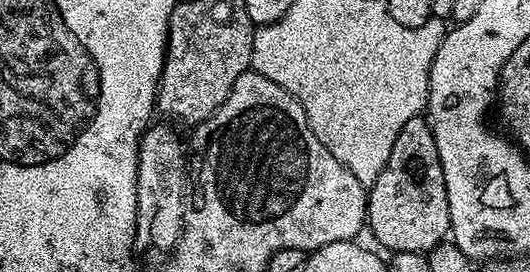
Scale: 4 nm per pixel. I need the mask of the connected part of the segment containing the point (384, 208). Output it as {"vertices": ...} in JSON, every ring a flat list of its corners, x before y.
{"vertices":[[419,114,408,118,408,122,404,122,404,130,400,130,400,134,396,134,396,142,392,142,392,154,388,154,388,162,384,162,384,170,380,170,376,182,369,185,366,198,366,218,368,221,368,232,370,228,371,234,387,248,387,253,390,254,396,252,428,254,437,244,443,243,450,236,450,211,448,210,448,198,446,197,446,187,444,186,444,170,440,166,440,150,436,150,436,138,430,128,430,121,425,115]]}

